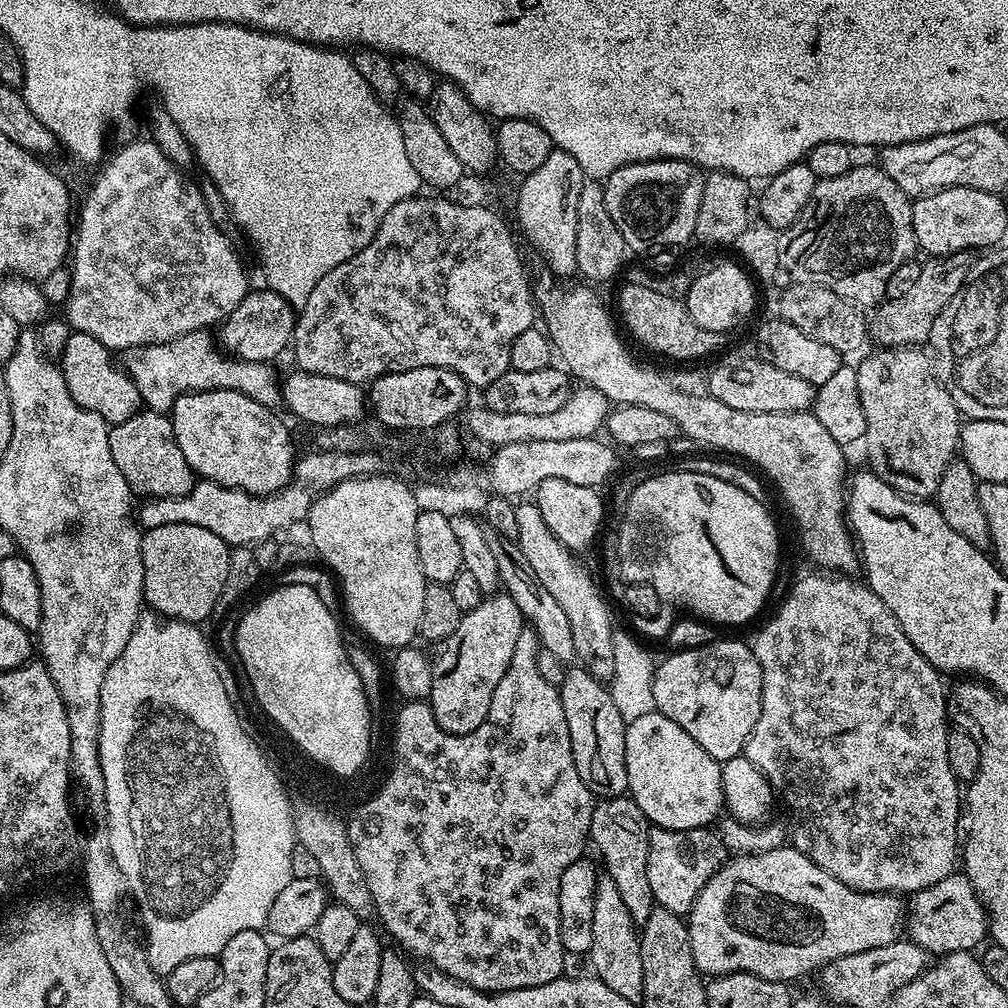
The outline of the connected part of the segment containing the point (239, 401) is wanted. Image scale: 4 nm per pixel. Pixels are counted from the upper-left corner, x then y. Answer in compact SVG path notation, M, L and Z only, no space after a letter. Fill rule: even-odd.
M212 388L209 392L188 392L185 396L179 396L172 407L170 419L178 450L182 450L182 458L186 458L197 477L255 496L270 496L279 493L292 479L298 460L298 451L292 445L287 426L272 415L276 415L273 409L233 388Z

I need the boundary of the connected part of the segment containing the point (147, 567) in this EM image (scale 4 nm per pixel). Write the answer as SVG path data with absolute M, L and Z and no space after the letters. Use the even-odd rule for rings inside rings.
M163 524L157 528L149 528L143 533L140 545L144 567L144 599L147 607L161 617L185 620L187 624L199 625L200 620L207 621L214 610L214 604L222 594L227 571L230 570L230 545L218 538L218 534L210 534L210 530L202 530L202 526L189 524Z

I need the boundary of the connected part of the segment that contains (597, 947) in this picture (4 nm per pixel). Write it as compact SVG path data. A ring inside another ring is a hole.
M607 874L601 875L596 881L594 934L590 959L594 976L615 993L635 1002L643 997L644 971L638 926L630 918L630 910L626 910L626 902L622 902L622 894L618 894L618 886L614 886L614 878Z

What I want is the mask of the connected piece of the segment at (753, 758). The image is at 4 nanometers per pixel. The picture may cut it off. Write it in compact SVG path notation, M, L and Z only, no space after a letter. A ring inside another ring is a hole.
M816 574L820 576L804 576L792 588L792 593L784 600L784 605L776 612L776 617L761 630L756 636L756 641L751 641L750 647L754 655L758 658L758 666L762 670L764 677L762 678L762 706L758 714L758 722L754 726L754 730L750 734L750 738L744 744L742 755L750 762L754 762L754 766L758 766L758 770L772 785L773 793L782 803L788 807L788 820L786 824L787 831L790 833L791 847L797 848L802 854L806 854L818 866L822 866L822 870L826 870L826 874L830 874L834 878L838 878L838 882L842 882L846 886L850 886L856 892L886 892L889 894L911 894L913 892L921 892L924 888L934 886L934 882L942 882L942 878L953 875L958 868L958 840L956 844L956 827L962 824L962 788L958 783L956 775L950 770L950 758L948 757L948 733L950 731L950 717L948 715L948 701L946 699L946 684L943 684L941 673L937 672L936 667L929 662L922 653L919 652L910 642L910 638L906 638L906 634L902 630L902 626L894 618L894 614L882 602L882 598L878 598L878 594L874 594L867 583L860 584L848 574Z

